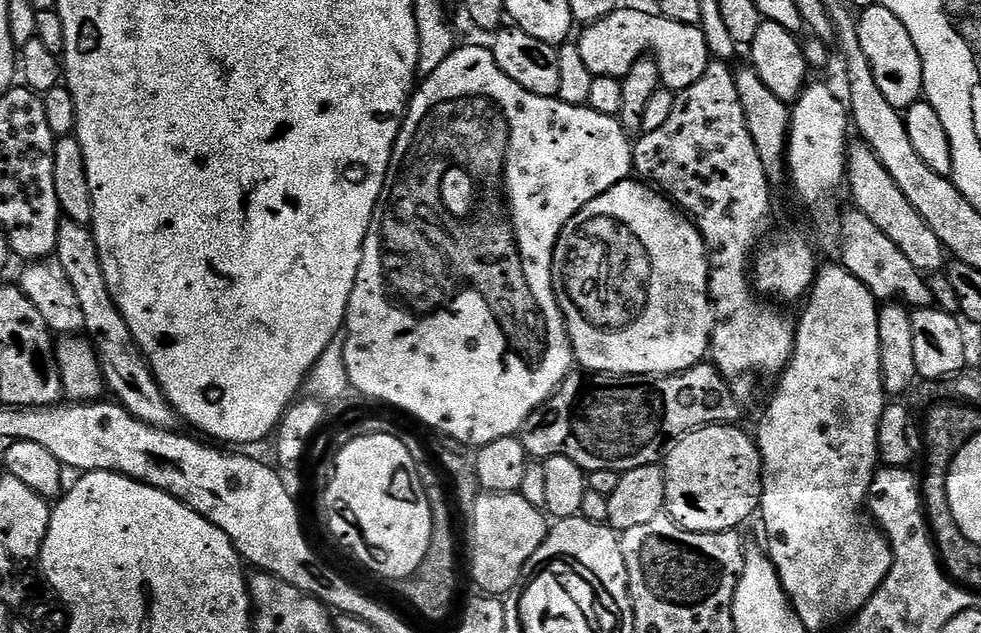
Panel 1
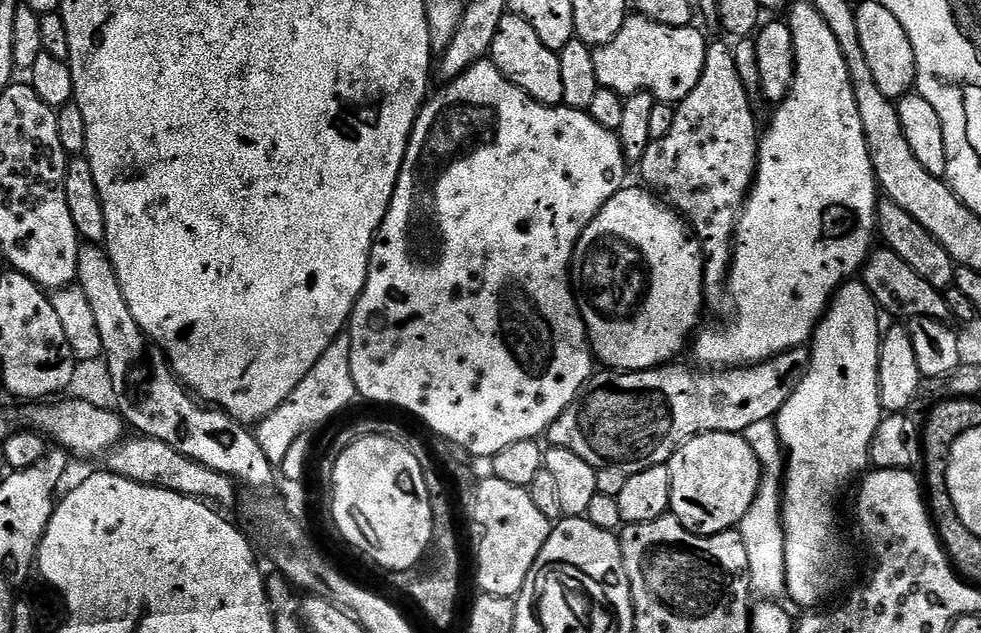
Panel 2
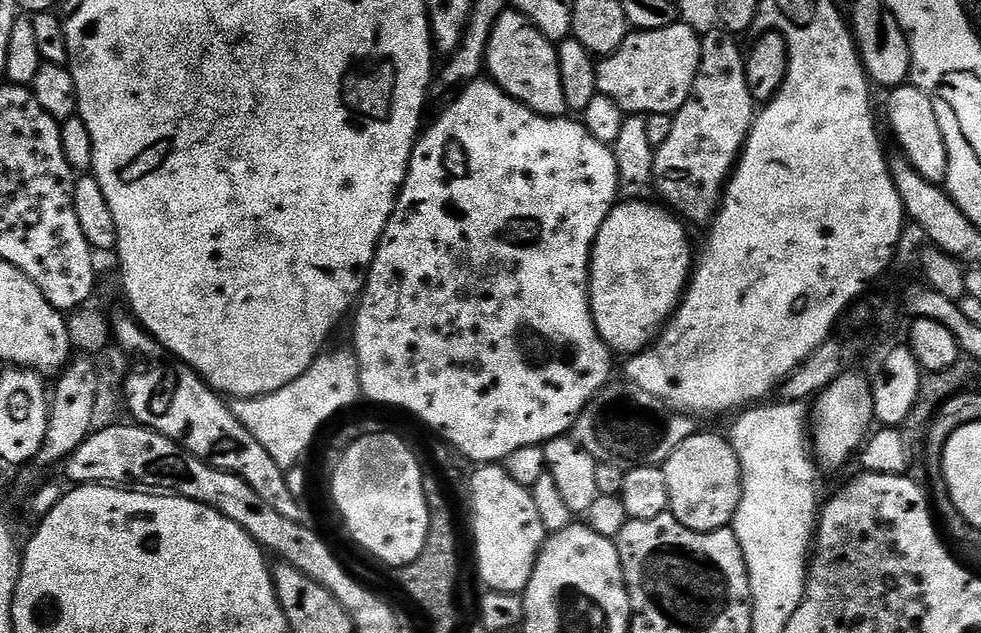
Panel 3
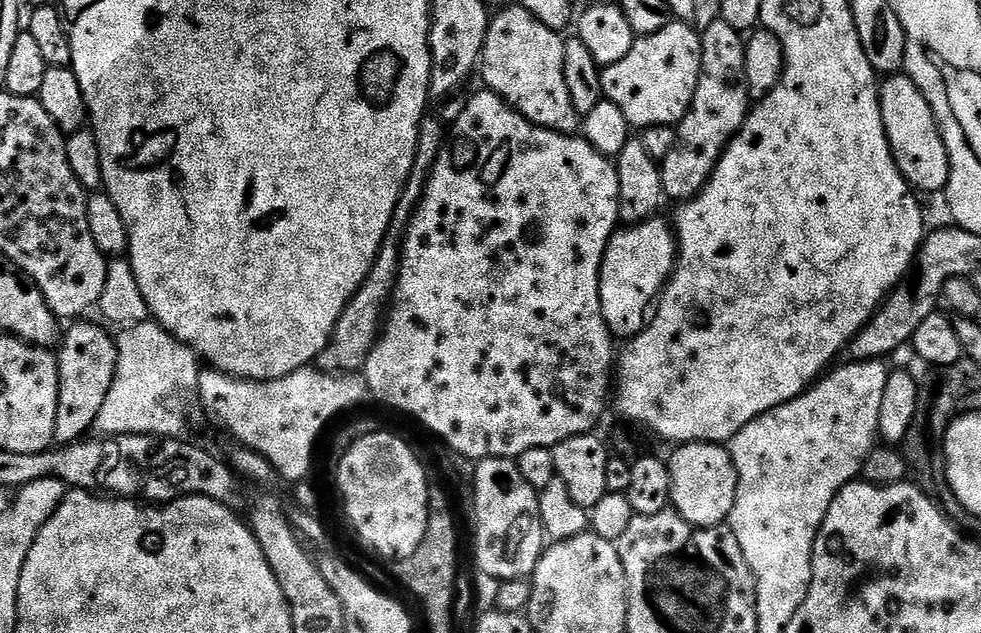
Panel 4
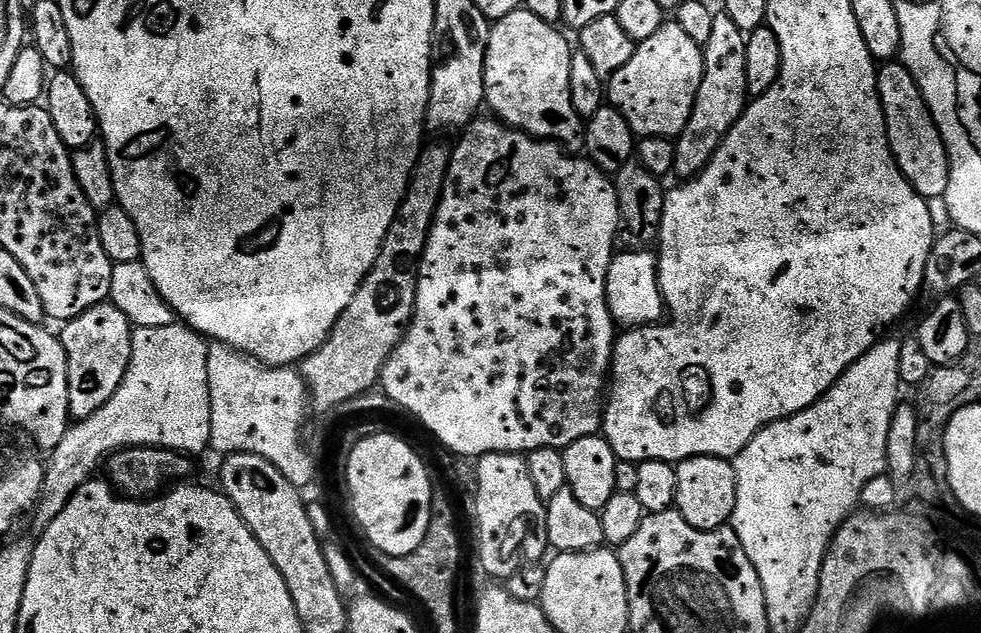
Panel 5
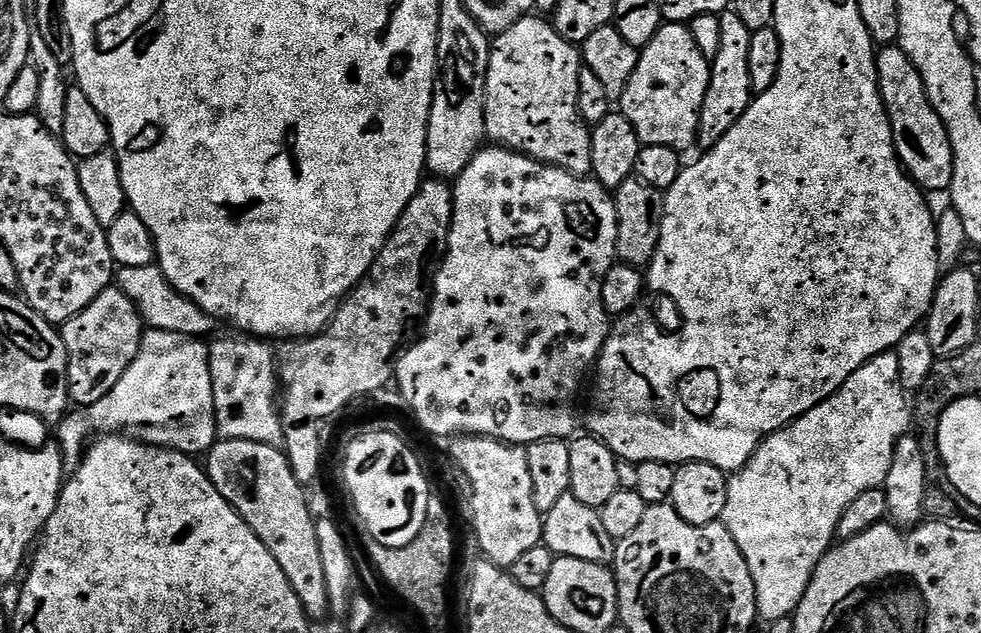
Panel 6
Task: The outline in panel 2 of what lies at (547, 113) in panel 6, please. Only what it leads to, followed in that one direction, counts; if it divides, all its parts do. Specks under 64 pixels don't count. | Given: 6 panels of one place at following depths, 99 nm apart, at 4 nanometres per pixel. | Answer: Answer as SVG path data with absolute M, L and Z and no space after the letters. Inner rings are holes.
M505 14L494 34L490 59L511 84L518 86L530 98L543 104L563 105L560 57L554 50L550 50L550 46L546 46L546 42L542 42L542 38L538 38L530 22L515 14Z

